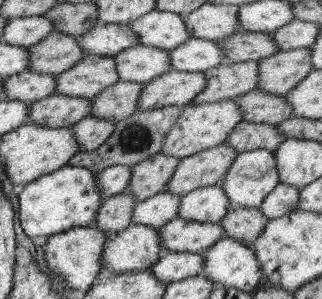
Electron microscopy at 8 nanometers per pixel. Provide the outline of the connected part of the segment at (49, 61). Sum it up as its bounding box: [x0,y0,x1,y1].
[27,31,86,76]

